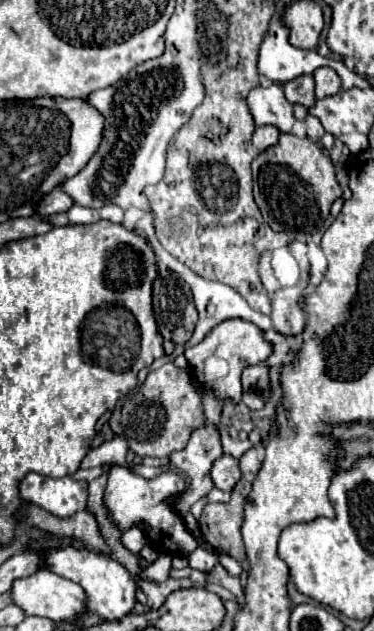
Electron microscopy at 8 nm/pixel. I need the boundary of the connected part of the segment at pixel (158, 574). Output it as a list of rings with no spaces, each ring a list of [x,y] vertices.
[[[162,553],[158,559],[148,566],[148,579],[157,583],[165,581],[172,569],[173,556],[171,554]]]

